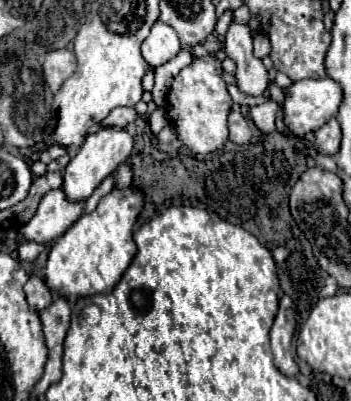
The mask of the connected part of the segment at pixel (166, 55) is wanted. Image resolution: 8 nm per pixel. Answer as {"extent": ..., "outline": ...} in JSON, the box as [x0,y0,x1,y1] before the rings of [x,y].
{"extent":[142,20,180,68],"outline":[[[158,20],[152,26],[150,36],[142,42],[142,56],[144,56],[144,60],[150,66],[158,68],[160,64],[172,60],[178,52],[180,52],[180,40],[178,40],[174,28],[170,28],[168,24]]]}

